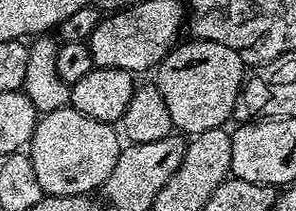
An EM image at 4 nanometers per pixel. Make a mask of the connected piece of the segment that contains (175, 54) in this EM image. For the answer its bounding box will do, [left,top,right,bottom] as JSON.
[154,38,246,137]

